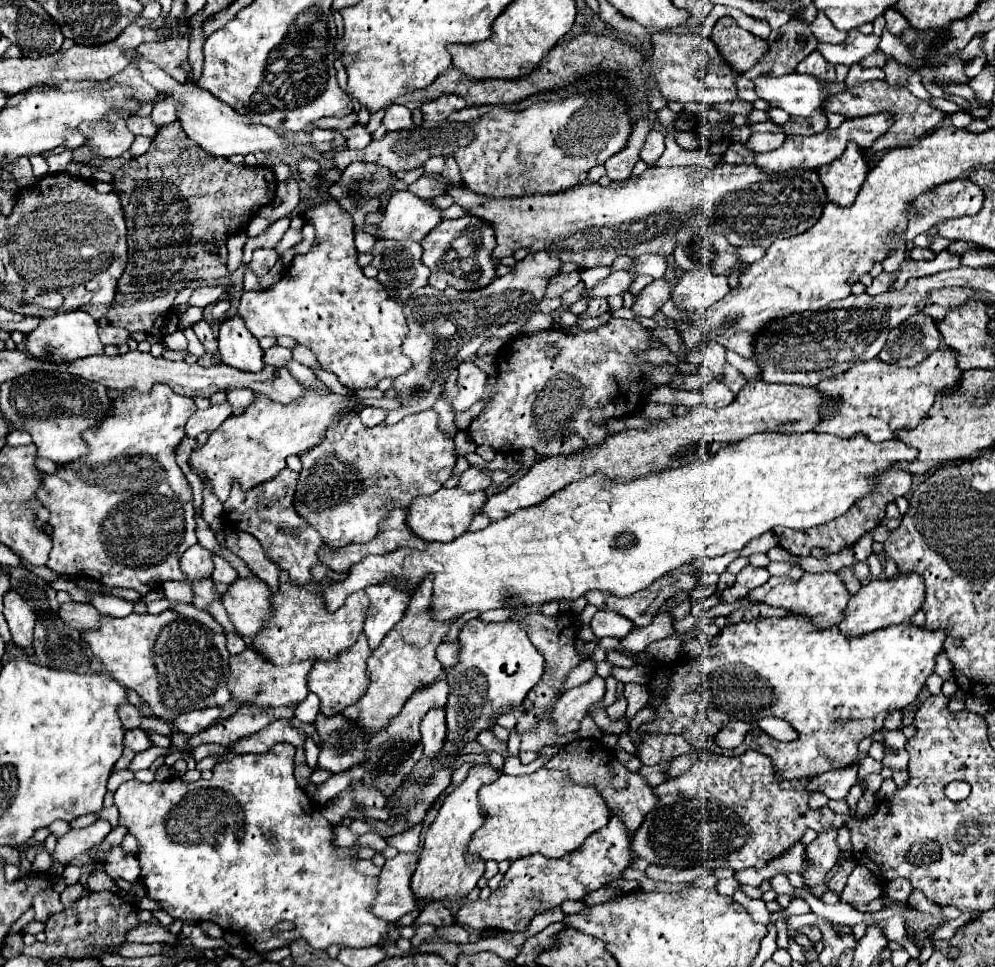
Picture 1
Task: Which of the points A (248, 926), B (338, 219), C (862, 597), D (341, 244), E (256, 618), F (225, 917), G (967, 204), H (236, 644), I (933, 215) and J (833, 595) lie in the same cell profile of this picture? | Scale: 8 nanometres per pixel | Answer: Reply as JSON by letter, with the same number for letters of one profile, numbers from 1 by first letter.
{"A":1,"B":2,"C":3,"D":2,"E":4,"F":1,"G":5,"H":6,"I":5,"J":7}

